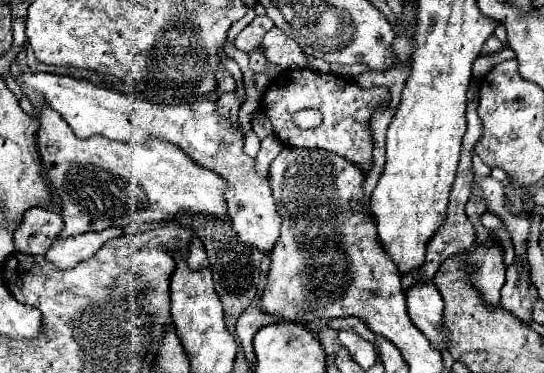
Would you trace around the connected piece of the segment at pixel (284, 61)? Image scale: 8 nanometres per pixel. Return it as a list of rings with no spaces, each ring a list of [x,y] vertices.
[[[273,27],[263,37],[263,47],[265,47],[267,61],[279,65],[281,69],[305,69],[307,67],[307,55],[303,53],[303,49],[277,27]]]

